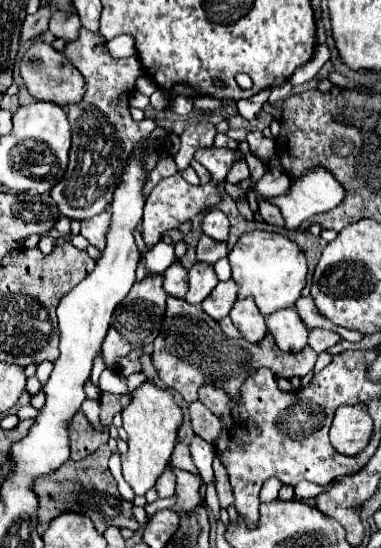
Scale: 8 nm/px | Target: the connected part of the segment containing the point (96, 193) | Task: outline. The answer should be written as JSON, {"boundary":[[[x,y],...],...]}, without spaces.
{"boundary":[[[85,27],[79,29],[79,37],[75,41],[65,45],[63,55],[83,75],[85,95],[79,103],[71,103],[71,107],[67,107],[73,143],[67,171],[51,189],[51,197],[65,217],[83,221],[101,213],[111,203],[111,195],[127,169],[127,159],[135,149],[135,143],[139,143],[139,139],[147,139],[147,135],[157,129],[157,123],[151,119],[137,123],[129,113],[129,93],[135,89],[135,81],[143,75],[143,67],[135,55],[123,61],[113,59],[107,53],[105,39]]]}

